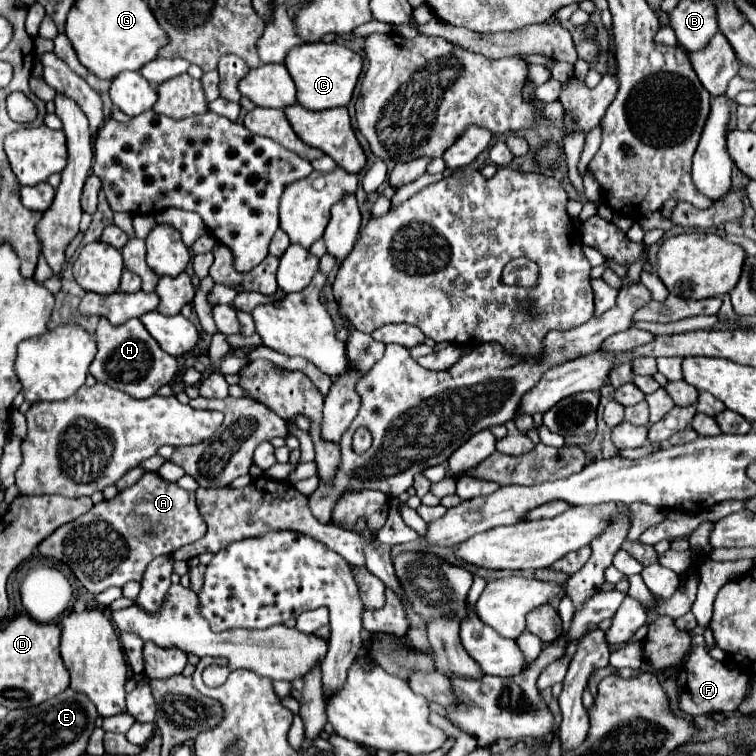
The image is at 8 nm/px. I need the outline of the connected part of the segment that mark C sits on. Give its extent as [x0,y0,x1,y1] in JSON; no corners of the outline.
[284,43,362,111]

